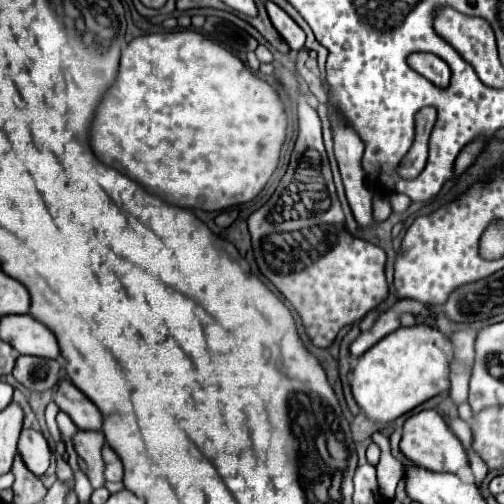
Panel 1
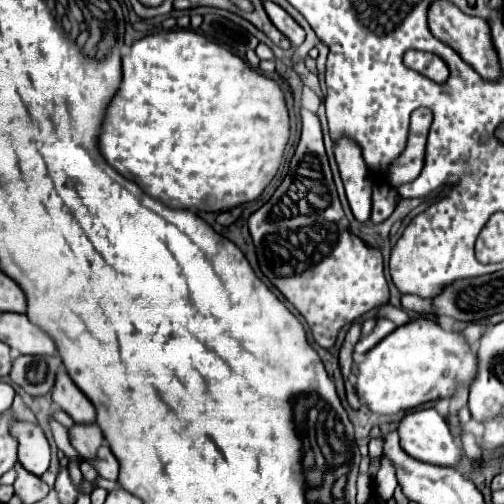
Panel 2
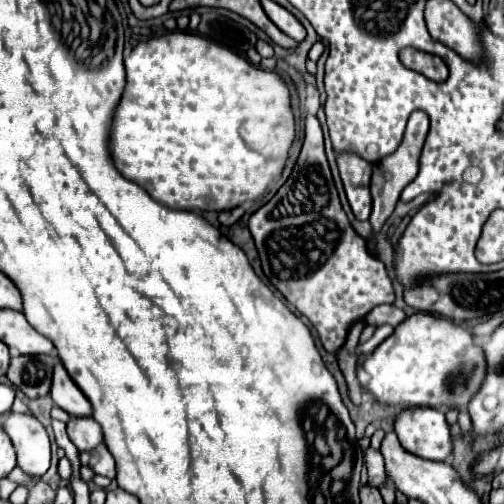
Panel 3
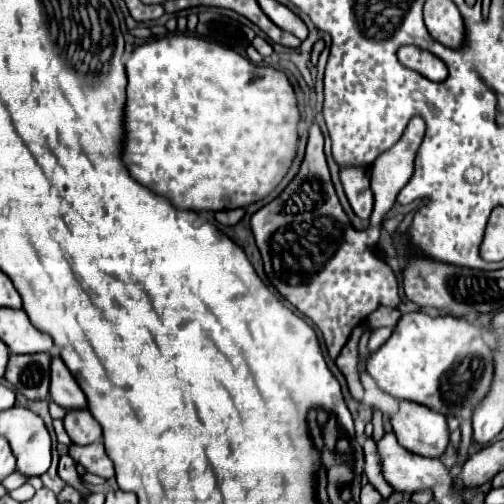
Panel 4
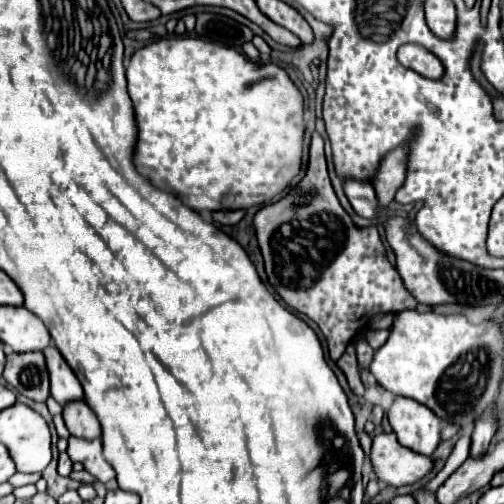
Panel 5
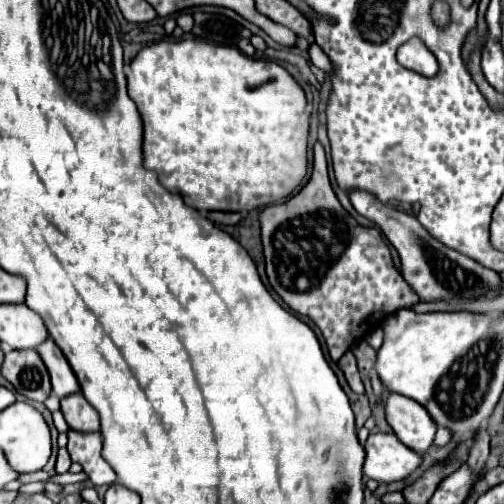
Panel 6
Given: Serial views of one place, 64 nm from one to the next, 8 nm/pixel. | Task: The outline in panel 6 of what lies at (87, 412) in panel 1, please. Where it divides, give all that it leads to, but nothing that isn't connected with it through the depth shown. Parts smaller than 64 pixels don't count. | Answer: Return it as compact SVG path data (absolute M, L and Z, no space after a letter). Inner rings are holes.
M46 340L40 348L38 348L48 372L50 372L50 378L52 378L52 392L58 396L58 398L66 398L66 396L72 396L76 392L80 392L80 384L70 368L70 364L66 362L64 354L60 352L60 348L54 344L54 340Z

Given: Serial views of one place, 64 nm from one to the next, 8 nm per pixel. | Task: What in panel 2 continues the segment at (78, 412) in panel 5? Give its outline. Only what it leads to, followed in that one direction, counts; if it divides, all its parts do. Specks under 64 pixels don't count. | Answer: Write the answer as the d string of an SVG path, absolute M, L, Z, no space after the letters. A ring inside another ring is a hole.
M74 424L70 430L70 444L80 454L80 458L96 458L104 436L98 424Z

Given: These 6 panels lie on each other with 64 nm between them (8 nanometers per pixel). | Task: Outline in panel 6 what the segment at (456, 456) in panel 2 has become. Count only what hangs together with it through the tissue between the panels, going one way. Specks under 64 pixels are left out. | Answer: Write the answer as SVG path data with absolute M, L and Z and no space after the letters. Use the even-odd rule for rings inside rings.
M390 394L386 400L386 420L400 442L410 450L424 454L434 444L436 422L428 410L402 394Z

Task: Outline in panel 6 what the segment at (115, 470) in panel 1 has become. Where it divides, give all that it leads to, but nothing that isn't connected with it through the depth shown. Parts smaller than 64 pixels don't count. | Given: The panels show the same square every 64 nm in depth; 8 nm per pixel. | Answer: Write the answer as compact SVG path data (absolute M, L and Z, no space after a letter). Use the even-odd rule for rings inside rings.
M68 430L68 452L72 462L78 462L82 470L88 474L94 486L110 486L116 482L116 472L108 466L108 462L100 454L102 450L102 436L100 432L92 434L78 434Z

